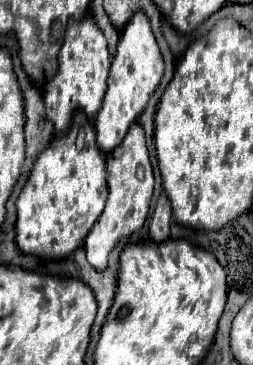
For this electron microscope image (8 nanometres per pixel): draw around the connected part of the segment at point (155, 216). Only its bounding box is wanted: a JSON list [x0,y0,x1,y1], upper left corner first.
[150,197,172,243]

